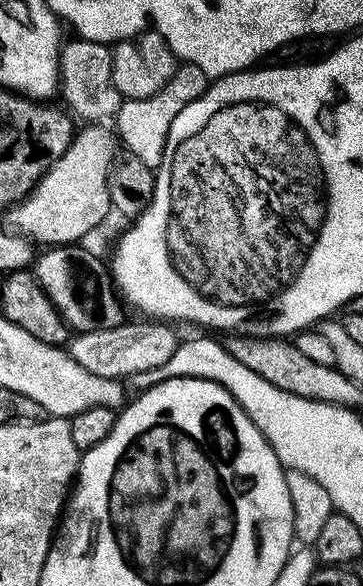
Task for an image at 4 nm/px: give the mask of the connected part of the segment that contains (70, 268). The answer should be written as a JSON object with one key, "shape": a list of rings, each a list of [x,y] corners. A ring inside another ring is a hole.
{"shape":[[[78,245],[53,246],[43,250],[39,258],[35,258],[32,265],[32,274],[39,286],[51,299],[51,303],[57,309],[59,315],[75,332],[93,331],[95,329],[114,328],[123,320],[121,304],[118,302],[117,294],[109,280],[98,279],[95,281],[92,274],[85,275],[84,285],[88,289],[94,288],[92,297],[82,303],[75,291],[76,289],[76,265],[86,257],[84,250]]]}

